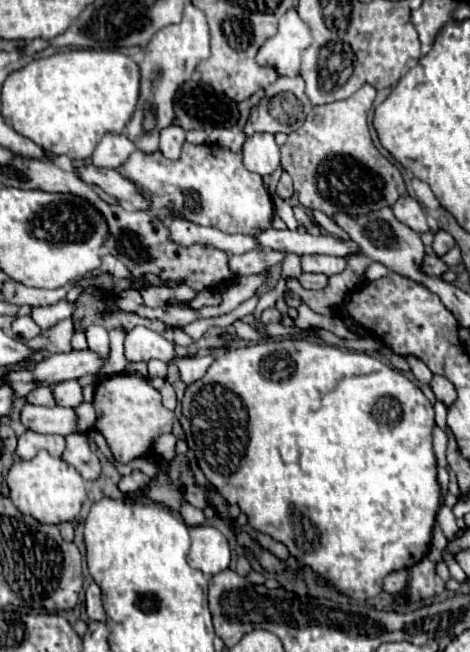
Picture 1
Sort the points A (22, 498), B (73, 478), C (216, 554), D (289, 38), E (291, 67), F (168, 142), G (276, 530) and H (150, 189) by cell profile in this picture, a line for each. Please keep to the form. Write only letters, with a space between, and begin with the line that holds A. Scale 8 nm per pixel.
A B
C
D E
F
G
H

